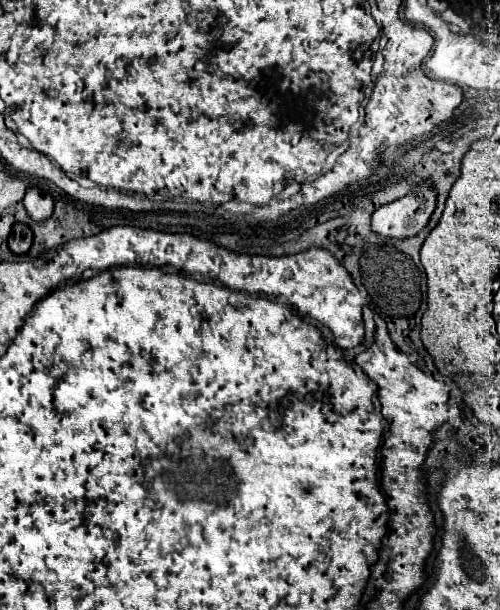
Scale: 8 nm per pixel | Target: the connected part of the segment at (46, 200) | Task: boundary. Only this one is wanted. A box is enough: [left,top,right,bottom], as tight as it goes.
[24,188,54,220]

